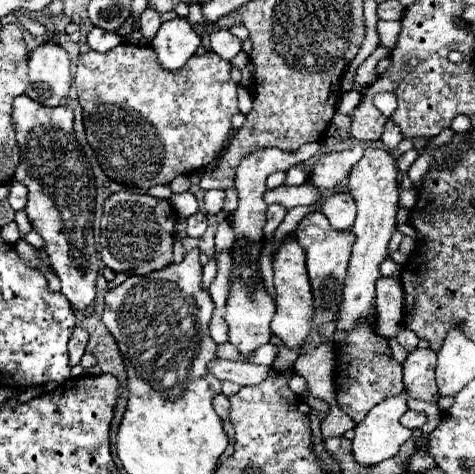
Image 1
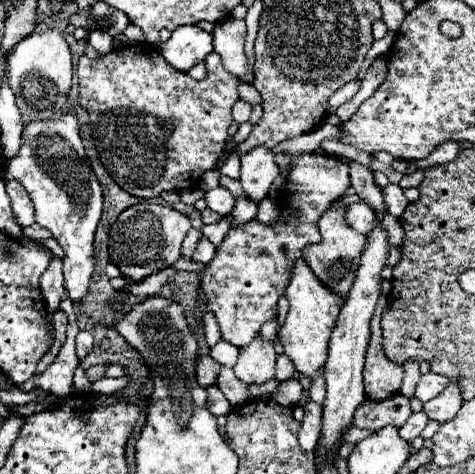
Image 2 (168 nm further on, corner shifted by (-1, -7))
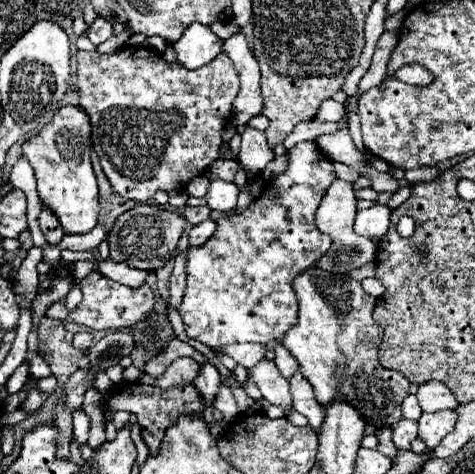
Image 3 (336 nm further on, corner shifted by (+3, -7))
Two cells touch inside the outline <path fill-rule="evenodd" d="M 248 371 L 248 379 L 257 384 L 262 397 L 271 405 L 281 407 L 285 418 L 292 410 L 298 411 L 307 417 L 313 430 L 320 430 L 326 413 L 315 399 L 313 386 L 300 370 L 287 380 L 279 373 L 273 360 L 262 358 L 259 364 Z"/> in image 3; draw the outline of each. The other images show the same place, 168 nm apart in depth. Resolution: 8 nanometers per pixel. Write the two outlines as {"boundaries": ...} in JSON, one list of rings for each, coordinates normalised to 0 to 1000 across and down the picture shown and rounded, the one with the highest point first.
{"boundaries":[[[[552,755],[545,768],[522,781],[522,800],[549,823],[552,838],[571,854],[583,854],[596,863],[596,878],[617,865],[615,835],[611,833],[611,810],[583,781],[575,759]]],[[[625,781],[608,800],[611,833],[617,846],[617,865],[646,880],[651,897],[659,907],[674,907],[686,880],[680,857],[663,842],[659,814],[642,791]]]]}

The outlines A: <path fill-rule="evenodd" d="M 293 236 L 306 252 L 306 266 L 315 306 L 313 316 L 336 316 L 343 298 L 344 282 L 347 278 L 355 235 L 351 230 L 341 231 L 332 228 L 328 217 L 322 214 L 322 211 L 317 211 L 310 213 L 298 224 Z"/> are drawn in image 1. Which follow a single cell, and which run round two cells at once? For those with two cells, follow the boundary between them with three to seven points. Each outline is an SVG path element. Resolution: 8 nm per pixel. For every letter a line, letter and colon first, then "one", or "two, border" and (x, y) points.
A: one

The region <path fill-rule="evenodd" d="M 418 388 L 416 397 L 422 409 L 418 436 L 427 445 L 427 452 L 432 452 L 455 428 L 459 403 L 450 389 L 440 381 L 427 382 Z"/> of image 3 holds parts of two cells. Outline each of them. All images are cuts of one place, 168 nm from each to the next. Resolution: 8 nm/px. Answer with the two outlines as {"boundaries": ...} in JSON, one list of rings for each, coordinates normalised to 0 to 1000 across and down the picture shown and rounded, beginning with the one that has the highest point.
{"boundaries":[[[[907,804],[884,812],[876,829],[888,869],[914,871],[933,865],[960,865],[966,859],[962,840],[947,821],[926,804]]],[[[960,865],[914,871],[888,869],[880,890],[880,920],[899,939],[899,954],[914,951],[931,926],[949,914],[960,897]]]]}

